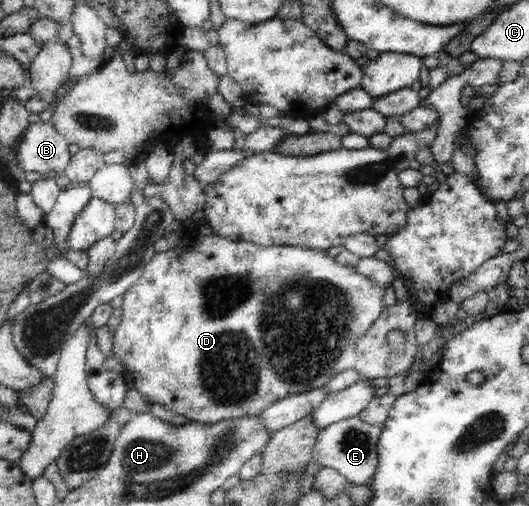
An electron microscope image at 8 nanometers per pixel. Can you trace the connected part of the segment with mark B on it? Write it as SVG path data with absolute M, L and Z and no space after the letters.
M51 121L30 123L16 145L18 167L26 172L63 172L71 159L68 145Z

